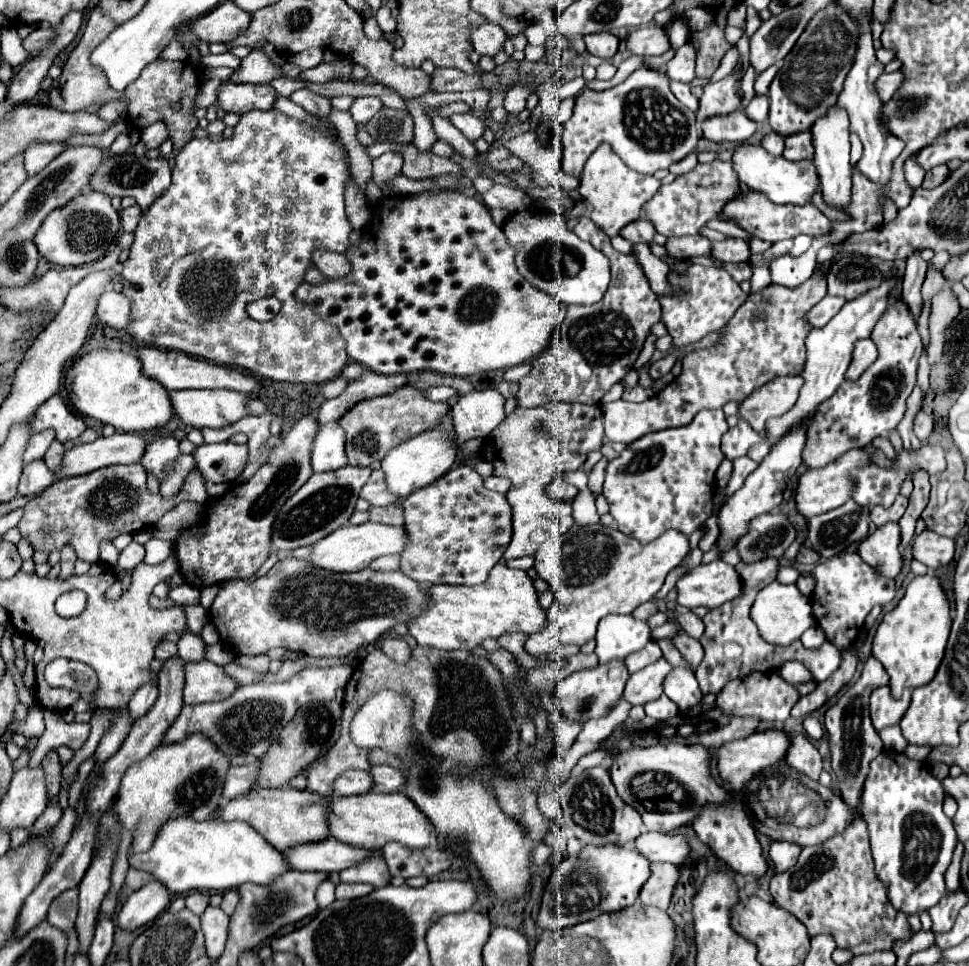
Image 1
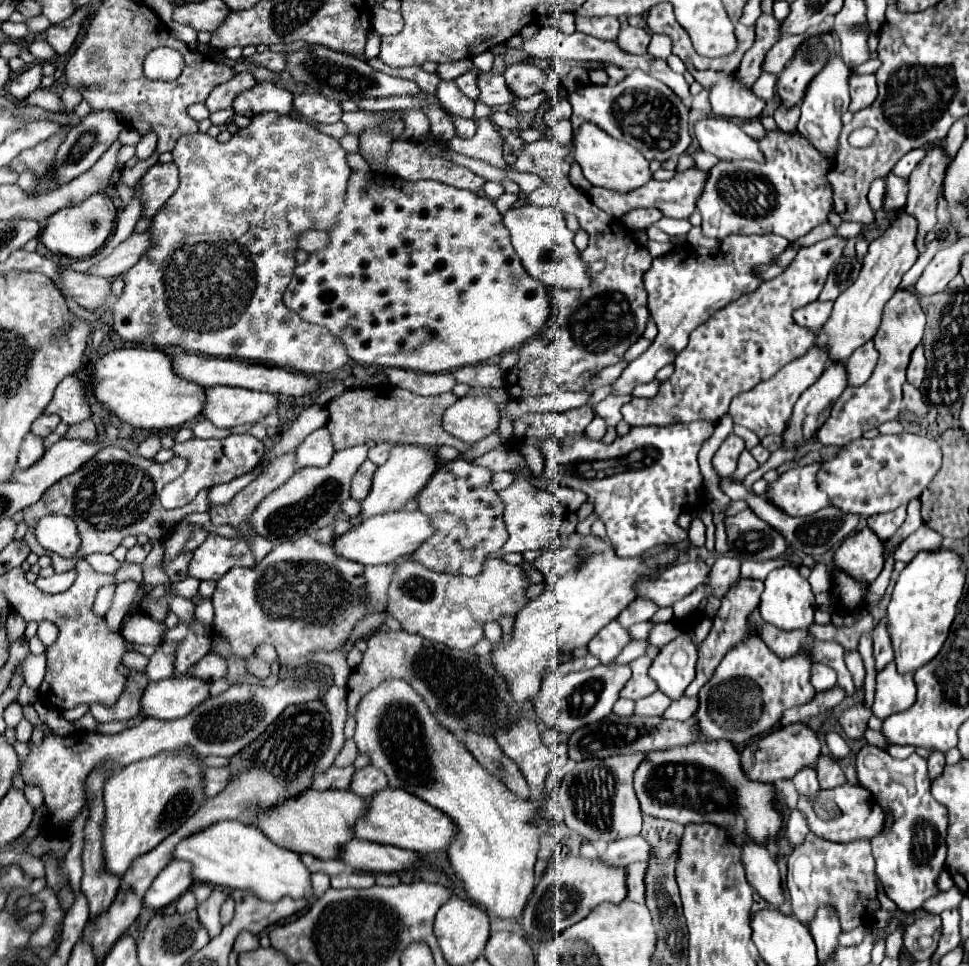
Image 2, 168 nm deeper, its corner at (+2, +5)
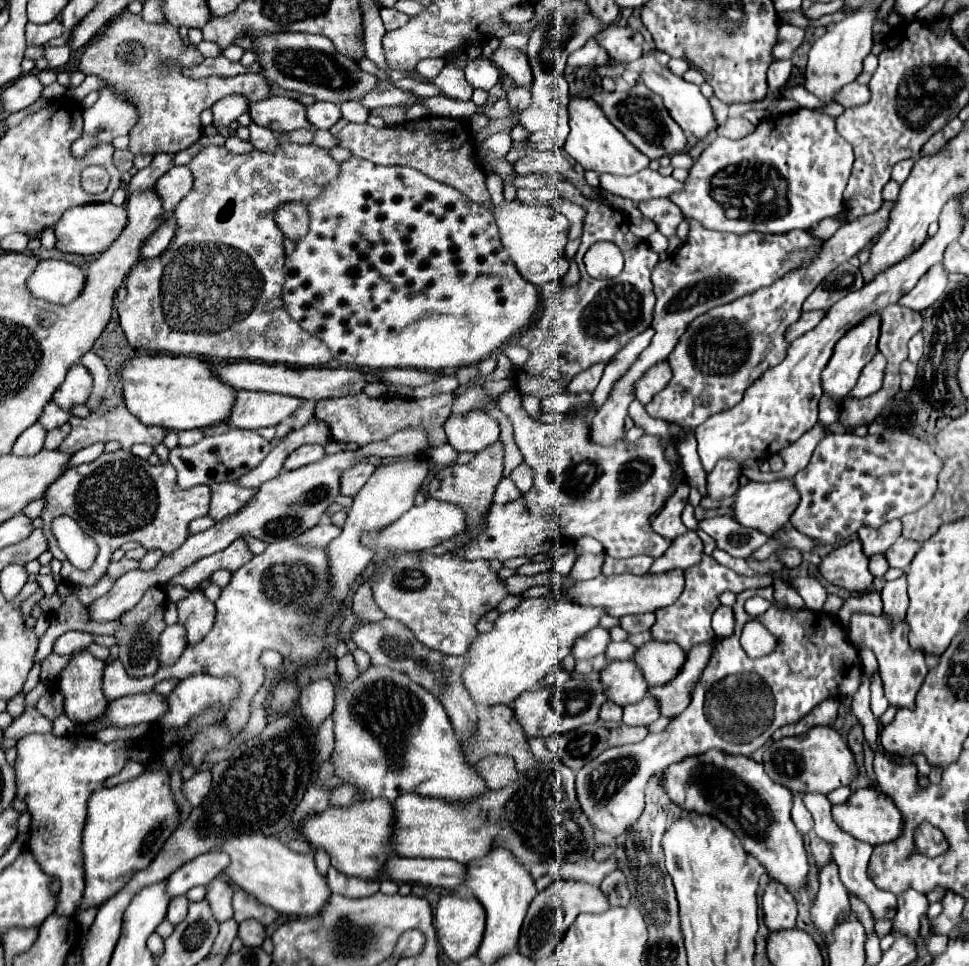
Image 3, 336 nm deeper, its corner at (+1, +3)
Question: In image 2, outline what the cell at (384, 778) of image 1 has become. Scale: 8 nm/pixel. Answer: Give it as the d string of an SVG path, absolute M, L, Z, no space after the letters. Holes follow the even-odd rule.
M374 766L356 770L350 782L350 790L362 798L370 798L384 788L386 788L386 776L380 770L374 770Z

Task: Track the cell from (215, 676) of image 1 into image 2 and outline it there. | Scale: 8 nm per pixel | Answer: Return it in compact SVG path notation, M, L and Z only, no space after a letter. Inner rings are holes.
M172 676L150 682L140 698L140 714L160 720L176 720L190 714L208 698L208 682L192 676Z

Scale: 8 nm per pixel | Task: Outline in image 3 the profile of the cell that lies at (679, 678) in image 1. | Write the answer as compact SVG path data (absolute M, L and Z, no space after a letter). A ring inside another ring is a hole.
M647 642L637 648L633 660L645 674L649 686L659 686L679 676L679 668L683 668L685 660L685 650L675 642Z

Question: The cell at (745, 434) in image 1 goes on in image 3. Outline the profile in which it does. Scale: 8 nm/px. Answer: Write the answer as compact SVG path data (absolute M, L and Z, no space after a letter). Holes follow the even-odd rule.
M719 460L719 464L715 464L715 468L707 474L707 494L711 498L735 494L739 490L741 470L741 464L735 464L733 460Z

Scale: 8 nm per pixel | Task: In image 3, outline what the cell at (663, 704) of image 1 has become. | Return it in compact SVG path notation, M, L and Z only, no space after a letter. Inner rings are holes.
M645 696L643 700L623 708L623 722L629 726L649 726L659 718L659 700Z

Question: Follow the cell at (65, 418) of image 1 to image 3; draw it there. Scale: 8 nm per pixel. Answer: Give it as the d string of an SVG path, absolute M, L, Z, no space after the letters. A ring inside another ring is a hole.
M75 364L67 372L65 382L55 390L53 402L59 404L59 408L71 412L71 408L87 402L87 398L91 394L91 388L93 388L91 374L81 364Z

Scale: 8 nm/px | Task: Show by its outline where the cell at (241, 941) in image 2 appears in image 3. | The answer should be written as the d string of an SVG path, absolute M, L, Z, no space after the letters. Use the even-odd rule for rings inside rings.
M247 920L239 924L239 934L237 934L245 946L249 948L259 948L265 940L265 928L257 920Z

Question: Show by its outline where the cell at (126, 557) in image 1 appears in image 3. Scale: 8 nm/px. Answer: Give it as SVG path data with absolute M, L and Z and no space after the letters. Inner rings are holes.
M149 550L149 552L139 560L139 568L141 568L141 570L151 570L151 568L155 568L157 562L161 560L161 556L163 556L163 552L159 552L159 550Z

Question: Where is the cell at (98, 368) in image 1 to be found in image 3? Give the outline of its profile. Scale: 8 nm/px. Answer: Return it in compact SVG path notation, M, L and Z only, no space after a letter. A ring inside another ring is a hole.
M135 356L121 368L121 392L127 410L147 426L161 426L167 430L207 428L227 420L235 390L215 380L209 364L195 356Z

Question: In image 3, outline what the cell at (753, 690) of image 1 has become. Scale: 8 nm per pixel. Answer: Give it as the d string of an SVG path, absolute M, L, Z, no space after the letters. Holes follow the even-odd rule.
M759 588L759 590L743 590L737 594L737 600L733 604L733 614L735 614L735 632L731 638L719 642L715 646L713 658L709 660L707 668L703 670L703 676L699 678L691 704L659 734L649 734L645 740L637 744L627 744L627 746L617 746L609 748L603 754L599 754L595 760L585 764L577 772L575 780L575 790L579 796L579 806L587 820L591 822L593 828L607 832L611 838L621 836L639 820L643 806L645 806L645 784L647 780L657 774L659 770L667 768L669 764L675 764L683 760L685 756L695 756L701 752L707 752L711 748L719 748L727 754L743 754L751 756L755 750L759 750L777 728L791 724L805 714L811 712L813 706L823 702L829 696L841 696L841 694L853 694L859 686L859 674L861 674L861 664L859 664L859 652L853 648L843 638L843 628L839 618L833 618L825 612L815 612L815 610L799 610L799 612L781 612L777 606L771 606L765 614L761 616L749 616L743 608L745 600L751 596L761 596L767 600L773 600L773 588ZM757 620L761 622L769 632L773 632L779 638L777 650L767 654L765 658L751 660L745 650L739 644L741 630L747 622Z

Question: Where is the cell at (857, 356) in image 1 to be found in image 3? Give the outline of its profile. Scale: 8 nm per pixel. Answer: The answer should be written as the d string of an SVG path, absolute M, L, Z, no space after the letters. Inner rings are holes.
M877 352L867 364L865 368L861 370L861 376L855 384L855 388L851 390L849 396L855 396L855 398L867 398L871 394L875 394L881 384L883 384L883 370L885 370L885 358Z

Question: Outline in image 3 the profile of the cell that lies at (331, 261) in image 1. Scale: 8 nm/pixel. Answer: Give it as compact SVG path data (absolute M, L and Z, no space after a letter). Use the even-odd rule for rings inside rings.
M283 204L275 212L275 220L277 220L277 226L283 230L283 234L293 242L301 240L301 236L307 234L309 216L303 204Z

